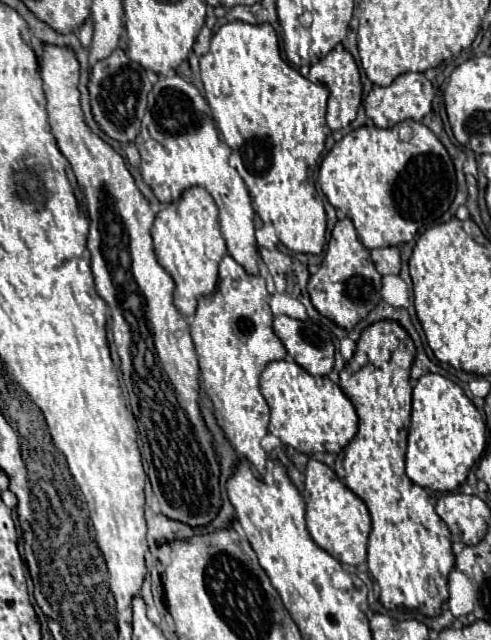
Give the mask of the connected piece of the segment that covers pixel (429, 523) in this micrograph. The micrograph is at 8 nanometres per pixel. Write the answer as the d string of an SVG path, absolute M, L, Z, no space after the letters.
M375 322L363 330L355 356L339 374L339 386L359 416L357 436L335 460L339 480L357 494L371 514L367 564L379 584L379 602L393 610L399 606L437 618L447 602L447 578L455 568L451 534L435 514L427 492L415 486L405 474L405 450L411 422L411 380L409 370L415 358L415 344L397 322Z

